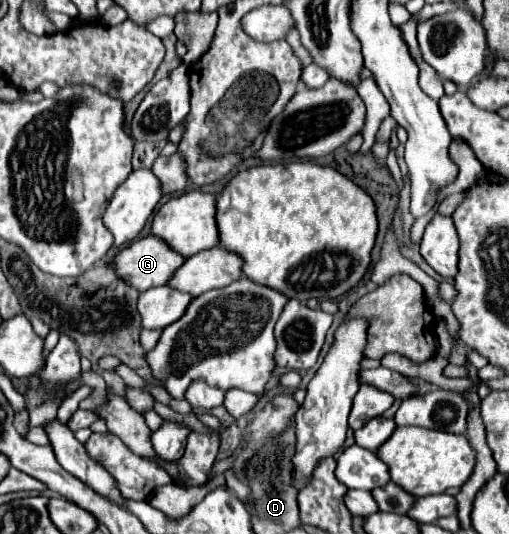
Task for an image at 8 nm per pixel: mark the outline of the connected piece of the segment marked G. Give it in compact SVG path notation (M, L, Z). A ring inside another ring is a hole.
M148 235L134 241L130 247L120 251L114 259L116 273L126 279L138 291L146 291L158 285L166 285L184 257L160 241L160 237Z

